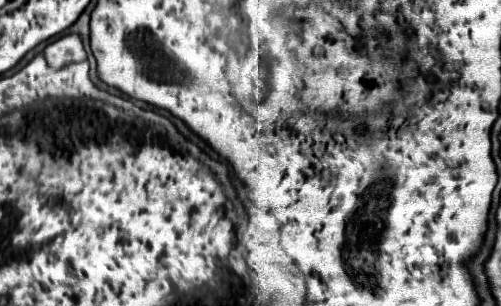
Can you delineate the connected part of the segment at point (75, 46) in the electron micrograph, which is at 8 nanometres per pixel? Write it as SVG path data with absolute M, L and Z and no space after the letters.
M76 33L62 35L54 43L50 43L44 49L44 55L46 55L50 67L60 67L60 65L66 65L66 63L74 63L74 61L84 61L86 59L86 51L84 51L82 39Z

